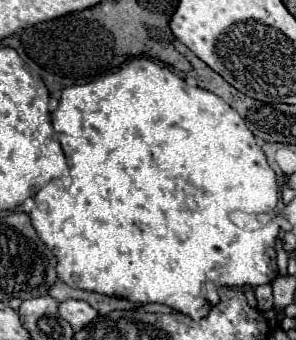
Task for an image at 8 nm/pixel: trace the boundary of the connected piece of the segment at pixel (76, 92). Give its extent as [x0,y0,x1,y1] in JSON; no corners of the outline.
[29,58,279,320]

